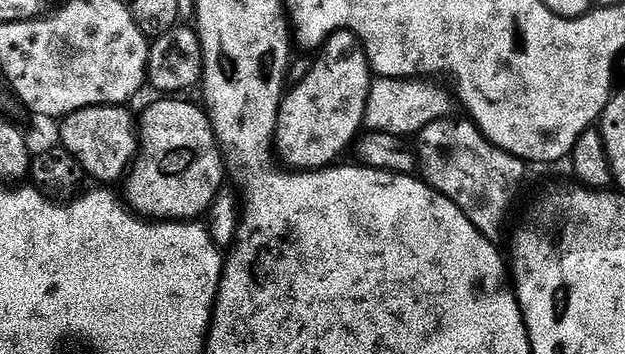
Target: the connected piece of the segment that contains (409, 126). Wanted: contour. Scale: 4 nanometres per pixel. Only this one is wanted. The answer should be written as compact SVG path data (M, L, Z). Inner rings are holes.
M377 77L369 87L364 128L374 133L412 138L420 129L427 127L427 123L435 123L435 119L448 117L454 112L455 101L450 94L449 97L429 79Z

